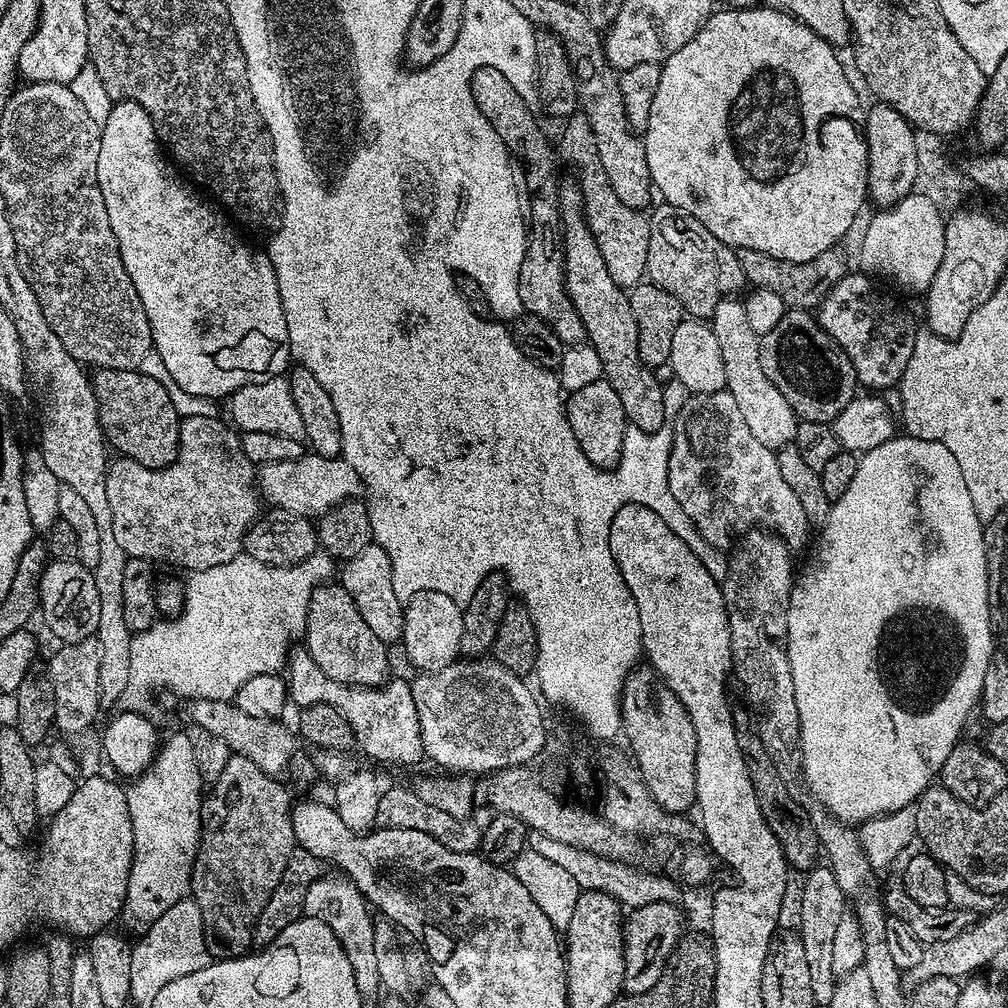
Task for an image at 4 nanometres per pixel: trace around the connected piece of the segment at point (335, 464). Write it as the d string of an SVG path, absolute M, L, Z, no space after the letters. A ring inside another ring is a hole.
M305 454L290 462L262 464L258 468L258 491L269 505L299 516L319 518L347 500L357 499L362 492L362 481L354 466L342 458L322 458Z

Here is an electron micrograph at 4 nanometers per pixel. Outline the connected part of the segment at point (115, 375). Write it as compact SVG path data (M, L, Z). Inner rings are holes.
M98 368L91 373L92 389L96 395L98 418L104 431L104 439L113 449L117 448L121 457L138 462L147 468L165 468L176 460L180 449L180 421L178 410L174 410L174 402L170 402L170 394L166 394L166 386L139 370L114 370Z

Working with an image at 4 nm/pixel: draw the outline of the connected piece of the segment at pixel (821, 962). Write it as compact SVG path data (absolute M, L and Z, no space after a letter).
M817 866L805 876L808 877L805 878L804 889L800 892L798 935L806 950L806 963L810 970L810 986L814 986L814 998L817 1005L826 1006L830 998L834 998L834 990L838 983L838 977L833 969L833 943L838 922L846 916L844 910L846 897L842 886L838 886L831 868Z

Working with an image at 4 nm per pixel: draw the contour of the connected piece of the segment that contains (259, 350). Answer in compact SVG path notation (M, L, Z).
M122 100L113 103L110 110L110 118L100 129L100 149L98 150L98 178L100 179L100 189L102 198L106 202L106 214L110 214L110 226L114 230L114 238L118 238L118 246L122 254L122 262L126 266L126 274L130 274L130 282L134 282L134 290L138 290L138 298L142 298L142 310L146 310L146 318L150 322L152 331L152 347L160 355L160 365L165 372L186 394L195 396L207 396L209 398L231 397L233 392L242 390L242 386L250 386L258 382L266 382L270 378L281 375L285 371L284 363L289 363L292 351L288 345L288 335L284 332L284 311L280 296L276 293L276 275L269 265L267 259L262 258L248 244L236 244L232 236L228 236L228 224L220 220L216 212L204 212L200 204L168 172L169 161L164 161L165 153L156 135L156 128L152 125L150 114L138 102L133 100Z

